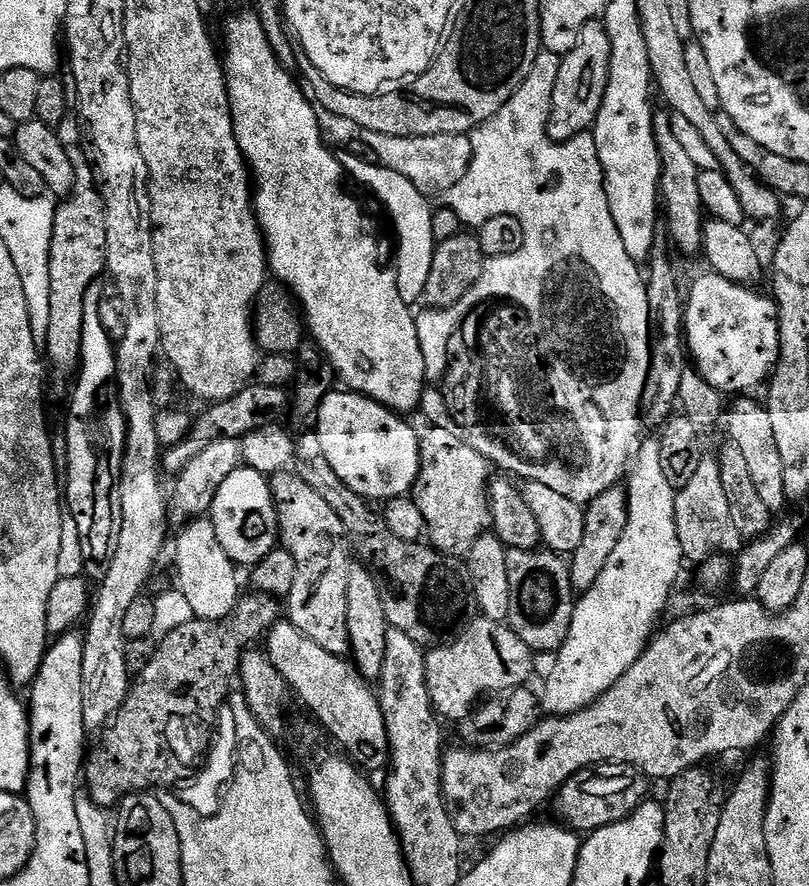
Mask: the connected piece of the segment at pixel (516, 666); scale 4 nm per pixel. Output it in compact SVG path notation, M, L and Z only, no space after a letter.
M478 618L454 643L445 644L443 648L431 649L425 655L426 686L430 690L432 709L445 721L467 721L481 698L489 694L503 694L511 692L513 688L525 687L532 676L532 659L534 659L532 649L526 646L526 642L522 642L522 638L518 638L518 634L512 632L507 623L499 624L493 620Z

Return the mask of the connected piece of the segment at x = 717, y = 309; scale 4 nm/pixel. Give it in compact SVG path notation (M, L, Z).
M715 274L707 275L698 277L686 292L684 335L691 363L700 376L722 394L751 393L751 388L763 385L771 377L780 361L780 318L776 314L776 301L768 294L759 296L755 287L735 284Z

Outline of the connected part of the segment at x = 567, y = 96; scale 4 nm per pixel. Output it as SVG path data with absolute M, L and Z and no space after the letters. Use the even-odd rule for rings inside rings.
M597 18L582 26L574 50L560 61L558 82L554 82L552 105L548 111L548 137L555 144L565 144L570 138L580 136L595 125L602 98L606 94L606 82L610 74L610 38L604 29L603 19Z

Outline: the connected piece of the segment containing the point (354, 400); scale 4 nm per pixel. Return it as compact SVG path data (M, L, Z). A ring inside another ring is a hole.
M333 390L320 403L315 414L314 435L318 442L322 442L322 454L326 454L326 462L334 466L334 474L338 474L338 478L342 478L354 494L369 502L387 502L399 496L408 496L416 484L420 469L420 436L404 420L407 419L401 413L390 411L368 396L359 396L351 390Z

